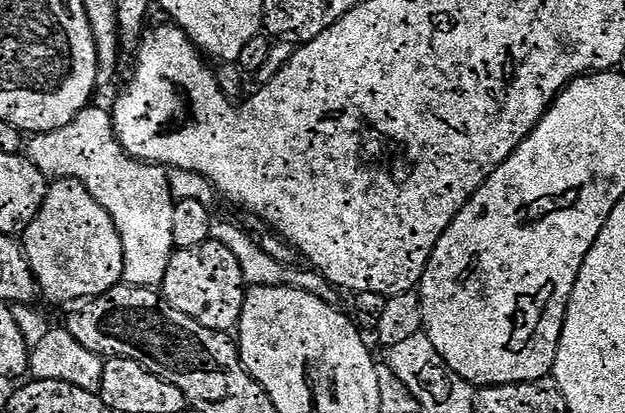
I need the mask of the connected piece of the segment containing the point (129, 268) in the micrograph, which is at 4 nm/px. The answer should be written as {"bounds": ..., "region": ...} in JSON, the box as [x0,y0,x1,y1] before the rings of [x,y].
{"bounds":[25,106,176,289],"region":[[[88,106],[65,126],[52,132],[35,134],[30,137],[31,145],[25,149],[26,155],[35,163],[48,178],[61,180],[80,180],[101,202],[101,206],[113,218],[123,242],[123,280],[132,288],[158,289],[165,278],[165,270],[169,270],[171,253],[176,251],[173,238],[173,214],[175,213],[176,197],[171,197],[171,180],[167,177],[166,167],[149,164],[135,159],[119,145],[112,113],[103,108]]]}

